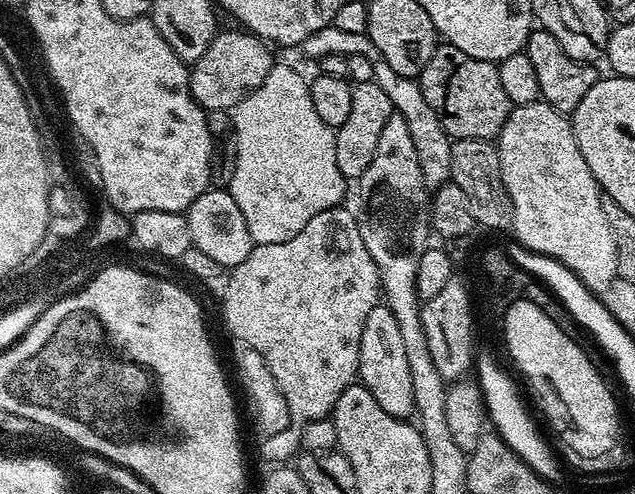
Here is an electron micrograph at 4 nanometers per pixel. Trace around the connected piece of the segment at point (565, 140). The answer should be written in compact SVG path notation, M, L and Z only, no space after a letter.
M542 99L534 103L517 105L508 114L498 138L502 183L512 200L512 228L515 240L525 245L533 253L553 257L561 261L585 287L593 292L604 289L608 281L613 281L618 271L618 247L610 219L602 207L602 190L594 179L578 143L574 139L571 120L547 105Z

